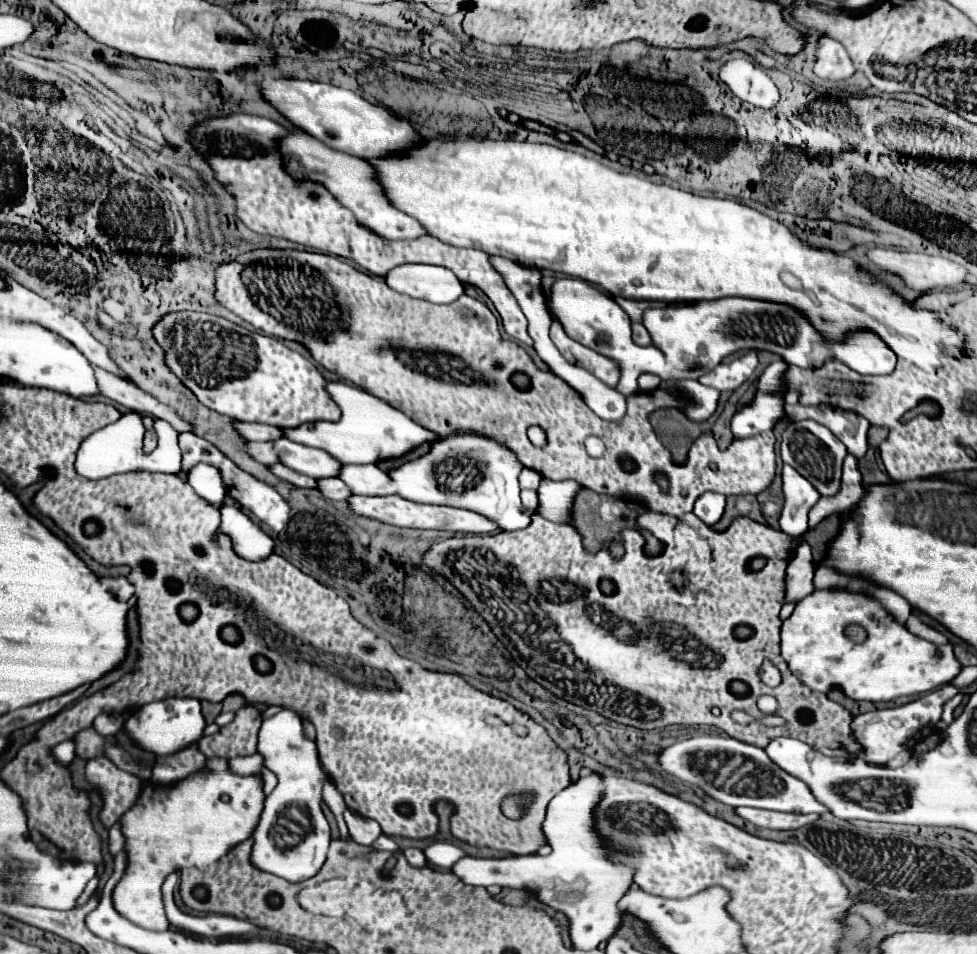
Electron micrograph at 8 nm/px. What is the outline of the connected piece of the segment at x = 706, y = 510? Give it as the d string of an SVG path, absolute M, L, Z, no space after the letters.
M703 493L697 501L695 501L695 509L693 513L703 521L703 523L717 523L719 517L723 515L725 509L725 497L717 495L717 493Z

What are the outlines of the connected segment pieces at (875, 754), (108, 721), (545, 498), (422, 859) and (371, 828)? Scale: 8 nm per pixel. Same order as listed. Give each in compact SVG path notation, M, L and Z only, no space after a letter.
M931 691L911 703L905 703L901 707L893 707L893 709L881 709L881 711L869 711L869 713L861 713L851 721L851 731L853 737L857 739L857 743L863 747L863 759L871 765L885 765L889 763L895 755L899 755L905 749L905 743L925 725L935 725L941 717L943 705L945 701L949 701L951 697L955 697L955 693L943 693L943 691Z
M99 715L93 721L93 729L103 737L111 737L111 735L117 735L123 729L123 723L125 721L123 721L121 715Z
M541 479L541 485L537 489L537 511L553 523L571 525L573 519L569 519L569 507L573 507L573 495L577 495L577 491L581 489L583 485L579 485L577 481Z
M417 848L406 849L403 854L406 858L407 854L409 855L408 861L413 867L424 867L427 864L427 860L423 851L420 851Z
M345 811L343 813L345 817L345 823L349 827L349 835L353 837L355 843L361 843L361 845L371 845L383 831L379 827L377 821L373 819L367 819L367 817L361 817L359 813L355 811Z

